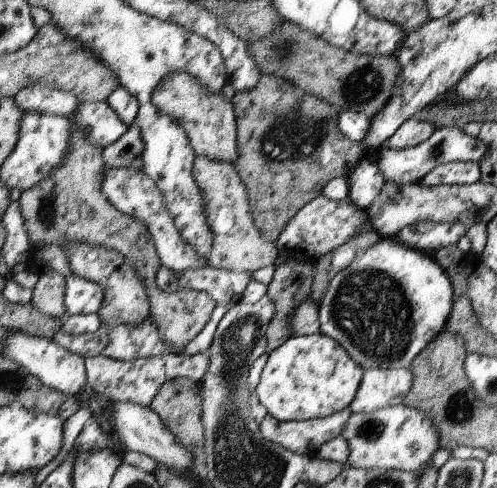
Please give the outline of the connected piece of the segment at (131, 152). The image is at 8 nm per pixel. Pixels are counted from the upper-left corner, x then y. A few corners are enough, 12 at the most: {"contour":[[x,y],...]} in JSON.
{"contour":[[129,126],[104,149],[111,168],[142,171],[140,128]]}

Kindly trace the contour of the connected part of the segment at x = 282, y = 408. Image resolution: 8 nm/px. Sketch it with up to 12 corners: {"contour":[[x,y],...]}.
{"contour":[[333,337],[269,353],[254,399],[279,421],[350,406],[364,369]]}

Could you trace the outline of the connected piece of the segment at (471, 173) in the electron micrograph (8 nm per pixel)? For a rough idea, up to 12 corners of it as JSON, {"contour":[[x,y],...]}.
{"contour":[[450,161],[422,185],[469,185],[481,180],[478,162]]}

